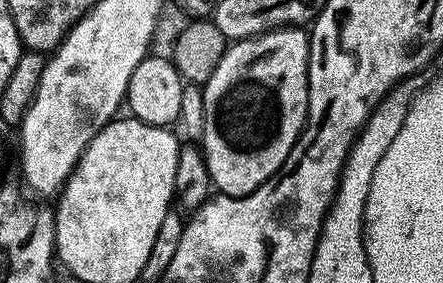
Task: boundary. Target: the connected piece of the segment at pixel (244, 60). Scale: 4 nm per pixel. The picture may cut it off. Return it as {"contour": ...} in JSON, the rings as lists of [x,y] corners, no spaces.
{"contour":[[[279,25],[248,39],[231,42],[220,57],[220,65],[216,65],[216,73],[212,73],[201,90],[204,127],[200,147],[211,184],[221,194],[231,195],[234,199],[251,195],[282,170],[306,125],[306,114],[310,108],[309,34],[298,25]]]}

